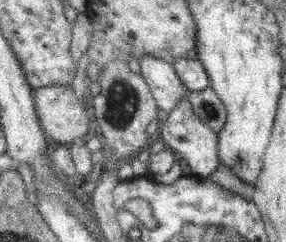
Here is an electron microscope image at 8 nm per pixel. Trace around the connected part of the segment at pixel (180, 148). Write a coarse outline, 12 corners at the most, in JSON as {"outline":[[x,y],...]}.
{"outline":[[189,98],[163,116],[158,138],[211,177],[220,165],[218,133]]}

